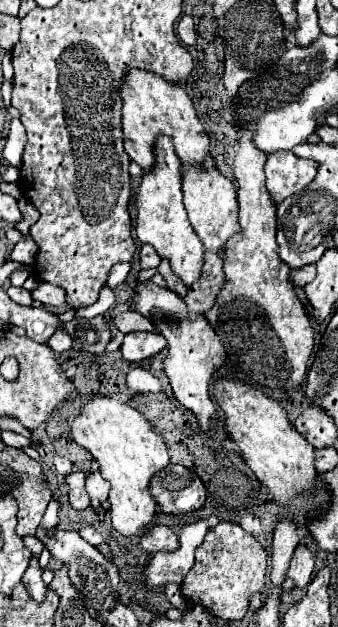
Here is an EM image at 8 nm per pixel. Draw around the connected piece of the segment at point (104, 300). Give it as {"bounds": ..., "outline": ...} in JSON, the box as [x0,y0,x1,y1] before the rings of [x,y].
{"bounds":[76,286,115,319],"outline":[[[104,286],[100,291],[98,300],[84,308],[80,308],[76,317],[91,319],[106,312],[115,302],[115,296],[111,288]]]}

